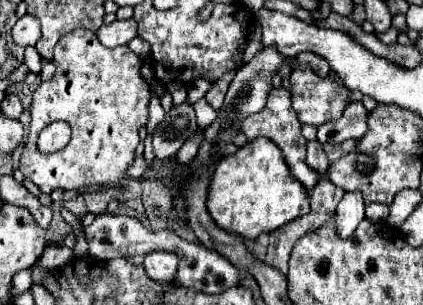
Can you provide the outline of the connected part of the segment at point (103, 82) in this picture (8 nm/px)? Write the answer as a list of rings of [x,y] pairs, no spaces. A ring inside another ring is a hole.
[[[74,30],[74,34],[66,34],[54,48],[54,66],[56,74],[50,82],[40,82],[32,96],[32,122],[28,130],[28,140],[22,148],[20,170],[28,180],[32,180],[42,192],[50,194],[54,190],[78,190],[86,186],[120,186],[122,180],[128,178],[128,168],[136,158],[136,146],[140,142],[138,130],[148,120],[148,100],[150,86],[144,82],[140,74],[142,60],[128,48],[106,48],[100,44],[94,32],[90,30]],[[50,120],[64,120],[72,128],[72,142],[68,142],[66,152],[56,154],[40,154],[36,148],[36,138],[40,130],[50,124]]]

